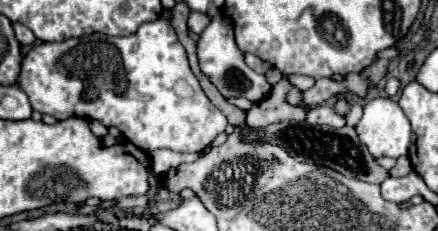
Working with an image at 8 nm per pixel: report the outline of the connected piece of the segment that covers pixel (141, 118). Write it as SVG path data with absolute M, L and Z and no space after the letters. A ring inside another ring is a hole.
M158 18L158 20L152 20L152 22L146 22L142 24L134 34L130 36L104 36L104 34L86 34L86 36L80 36L80 38L68 38L64 42L42 42L42 44L36 44L30 48L28 54L24 54L22 58L22 66L20 66L20 76L18 76L18 82L16 86L26 92L26 96L30 98L30 104L34 110L38 110L40 114L50 114L54 116L56 120L68 120L68 118L90 118L90 120L98 120L102 122L104 126L116 126L124 138L128 142L132 142L136 148L144 150L144 152L154 152L158 148L170 148L174 152L200 152L204 150L206 146L210 146L214 142L214 138L218 134L224 132L224 128L228 126L228 120L224 118L224 114L208 100L208 96L204 94L204 90L200 88L200 82L198 78L194 76L194 72L190 70L190 64L188 64L188 56L186 56L186 50L184 46L180 44L174 28L170 26L170 22L166 22L164 18Z

